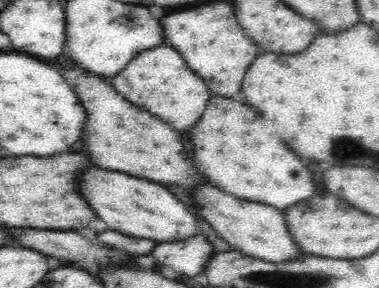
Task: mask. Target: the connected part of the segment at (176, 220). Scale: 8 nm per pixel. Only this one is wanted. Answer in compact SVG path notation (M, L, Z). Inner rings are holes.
M93 165L81 173L81 195L97 213L97 217L109 225L109 229L117 229L126 236L153 239L157 243L183 241L201 233L195 213L178 200L167 186Z

